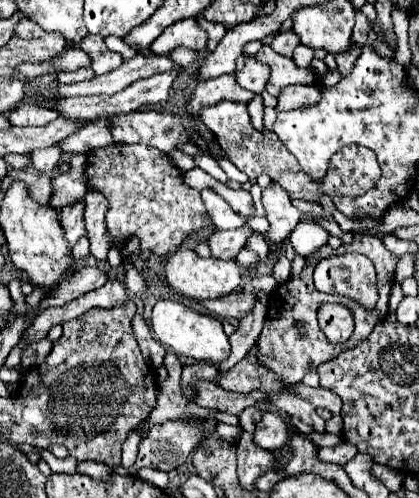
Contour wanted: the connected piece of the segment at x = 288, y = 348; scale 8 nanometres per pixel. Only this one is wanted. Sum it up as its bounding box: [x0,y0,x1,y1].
[258,245,344,385]

